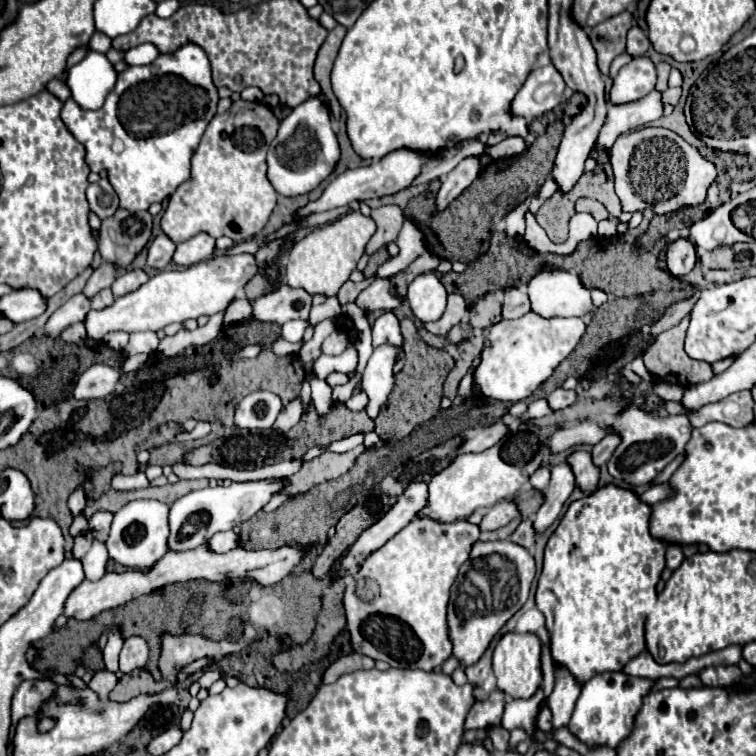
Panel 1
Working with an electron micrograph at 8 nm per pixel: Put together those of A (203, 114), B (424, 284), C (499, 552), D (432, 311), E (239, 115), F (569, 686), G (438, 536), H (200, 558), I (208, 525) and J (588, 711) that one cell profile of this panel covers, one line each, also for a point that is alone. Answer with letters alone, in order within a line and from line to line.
A
B D
C
E
F
G
H
I
J

